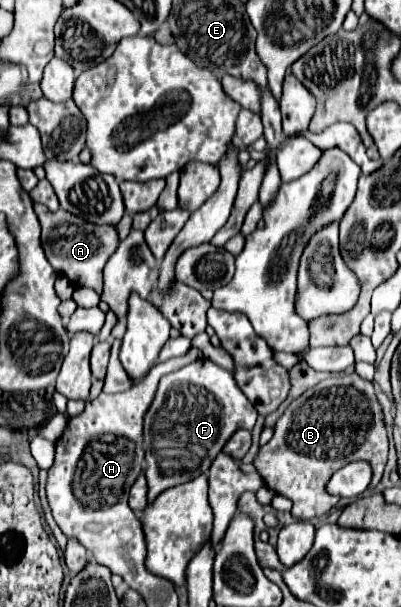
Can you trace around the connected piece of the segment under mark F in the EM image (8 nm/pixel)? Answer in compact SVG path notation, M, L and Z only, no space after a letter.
M198 359L174 373L164 375L144 417L144 473L148 479L148 501L152 503L152 499L164 489L206 473L228 437L238 429L250 431L256 417L256 409L248 403L232 375L210 359Z

